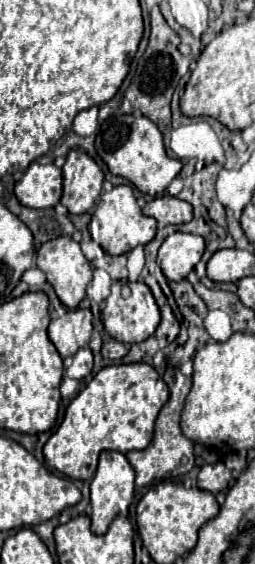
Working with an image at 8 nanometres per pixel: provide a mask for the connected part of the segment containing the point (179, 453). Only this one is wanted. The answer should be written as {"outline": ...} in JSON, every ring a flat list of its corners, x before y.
{"outline":[[168,368,164,374,164,382,170,388,170,400,166,402,166,406,160,410,160,414,156,418,156,430,154,430,152,444,146,450,132,450,126,454,130,466,136,472,136,486,138,488,148,486,148,484,158,482,158,480,178,478,178,476,182,476,194,468,194,444,180,430,180,414,184,408,184,400,192,388,192,380,186,378,180,370]]}

